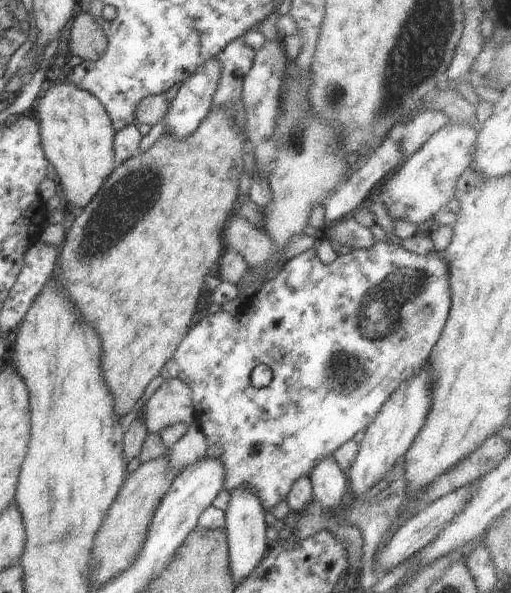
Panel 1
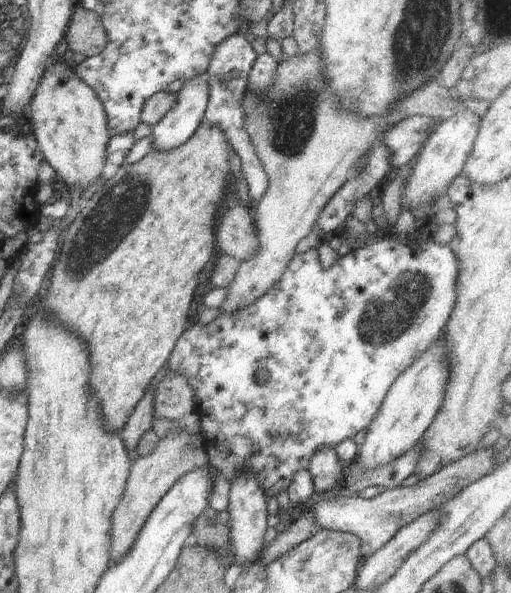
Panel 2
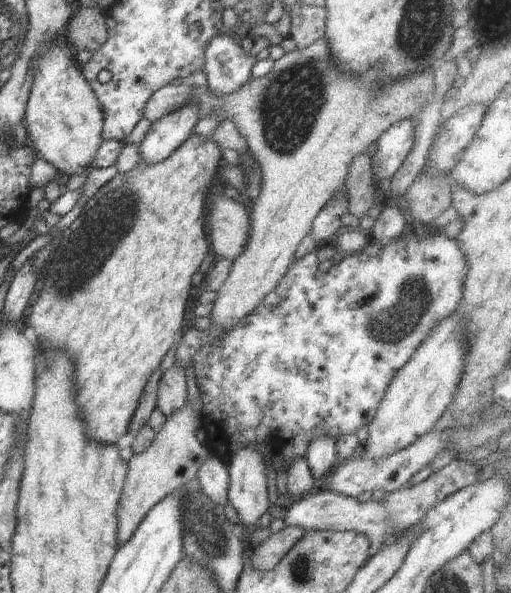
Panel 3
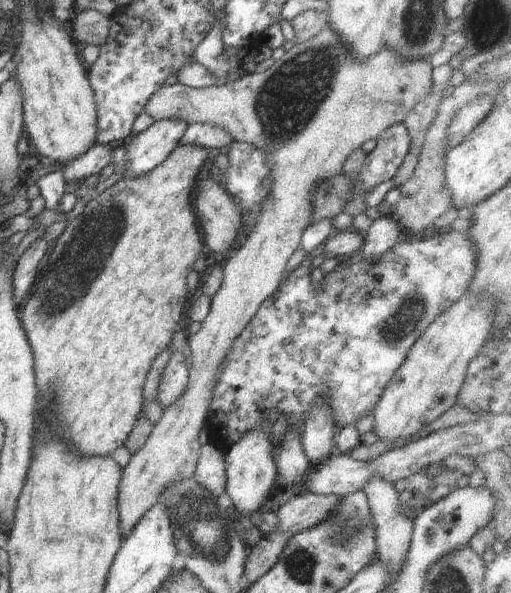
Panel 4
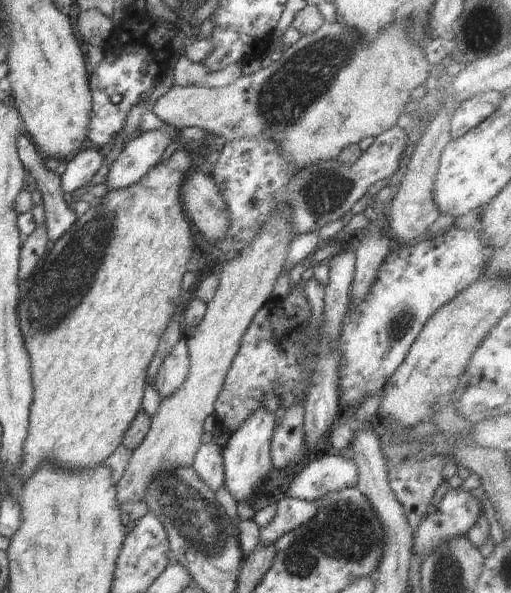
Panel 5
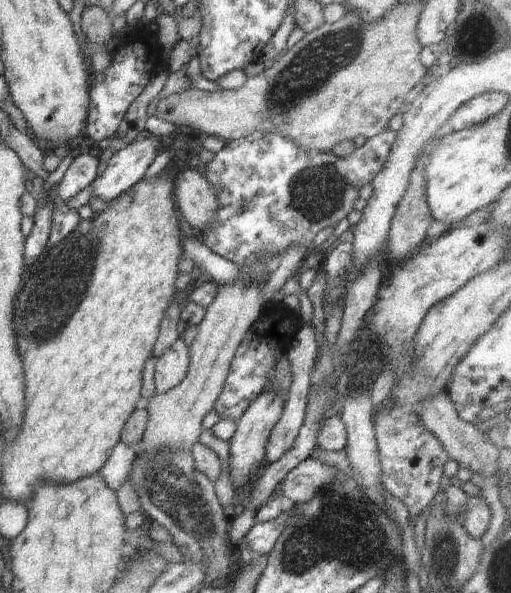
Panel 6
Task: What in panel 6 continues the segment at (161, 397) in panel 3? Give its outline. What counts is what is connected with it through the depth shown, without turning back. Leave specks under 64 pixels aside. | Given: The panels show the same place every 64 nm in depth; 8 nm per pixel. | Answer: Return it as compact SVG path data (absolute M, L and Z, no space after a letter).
M179 336L156 360L154 384L156 393L162 394L177 387L186 378L189 369L189 350Z

